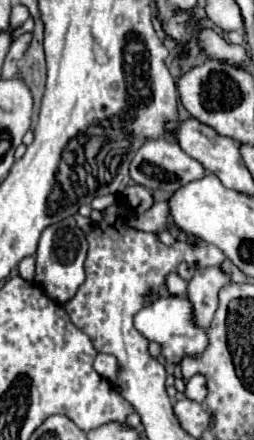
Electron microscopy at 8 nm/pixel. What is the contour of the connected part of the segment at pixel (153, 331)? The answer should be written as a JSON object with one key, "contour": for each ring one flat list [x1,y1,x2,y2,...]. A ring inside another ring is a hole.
{"contour":[[156,298,134,316,134,326,142,336,146,336,146,340,162,346,162,358,168,364,180,364,184,356,198,358,208,344,206,330,198,328,194,322,194,308,188,298]]}

